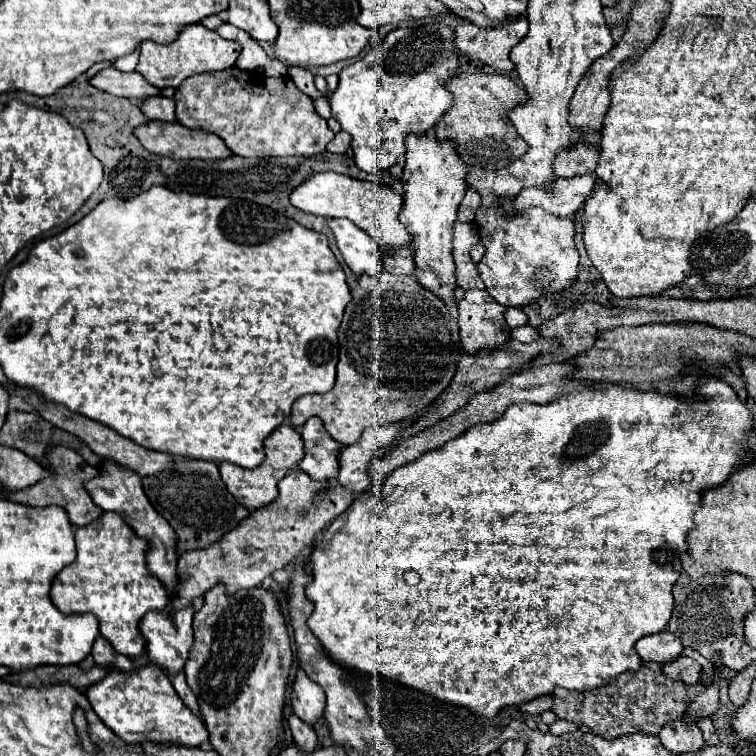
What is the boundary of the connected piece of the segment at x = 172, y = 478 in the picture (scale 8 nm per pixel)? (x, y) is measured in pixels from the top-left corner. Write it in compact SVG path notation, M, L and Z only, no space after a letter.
M174 458L174 466L170 470L146 476L142 478L142 484L150 504L158 510L158 514L162 514L170 522L170 526L178 534L178 554L214 544L216 540L220 540L220 536L230 532L234 526L238 526L238 522L242 522L250 514L226 490L218 466L208 460Z

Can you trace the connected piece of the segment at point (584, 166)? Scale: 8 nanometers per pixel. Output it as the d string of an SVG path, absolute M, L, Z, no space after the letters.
M580 142L578 146L574 146L574 150L558 154L556 162L554 162L556 176L572 178L576 174L594 172L596 164L598 164L598 150L600 150L600 144Z

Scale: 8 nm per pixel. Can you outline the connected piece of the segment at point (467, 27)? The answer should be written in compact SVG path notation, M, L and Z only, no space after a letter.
M526 16L516 18L514 22L500 24L494 30L480 30L478 26L466 22L458 24L454 30L454 46L468 58L488 64L494 70L512 72L514 64L510 62L510 50L526 36L528 20Z

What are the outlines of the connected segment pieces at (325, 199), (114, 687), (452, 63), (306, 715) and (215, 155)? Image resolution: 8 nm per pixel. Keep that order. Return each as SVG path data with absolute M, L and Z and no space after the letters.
M322 172L314 174L314 178L308 178L294 194L290 194L292 206L296 206L302 212L324 216L324 218L348 218L362 230L366 230L384 250L390 250L390 246L410 244L410 234L398 222L398 212L402 210L402 196L396 194L390 186L382 186L368 180L354 180L344 174L336 172Z
M152 664L134 672L110 672L104 680L90 686L88 700L100 720L126 744L174 742L182 746L200 746L208 740L204 722L178 698L168 676Z
M396 28L392 30L384 42L380 42L374 50L370 50L362 60L346 66L340 72L338 88L330 94L328 102L332 106L332 116L340 122L342 130L352 136L352 152L354 162L360 170L368 174L378 174L396 164L398 156L406 154L404 140L408 134L424 136L442 114L454 104L454 96L442 86L446 78L452 78L458 68L458 50L450 48L442 52L442 34L420 34L414 28Z
M298 668L292 684L292 710L302 720L314 724L324 714L324 690Z
M148 120L146 124L134 128L134 136L142 142L142 146L154 154L170 156L174 160L222 160L226 156L232 156L230 150L226 150L226 144L216 134L204 132L204 130L190 130L182 126L180 122L154 122Z

